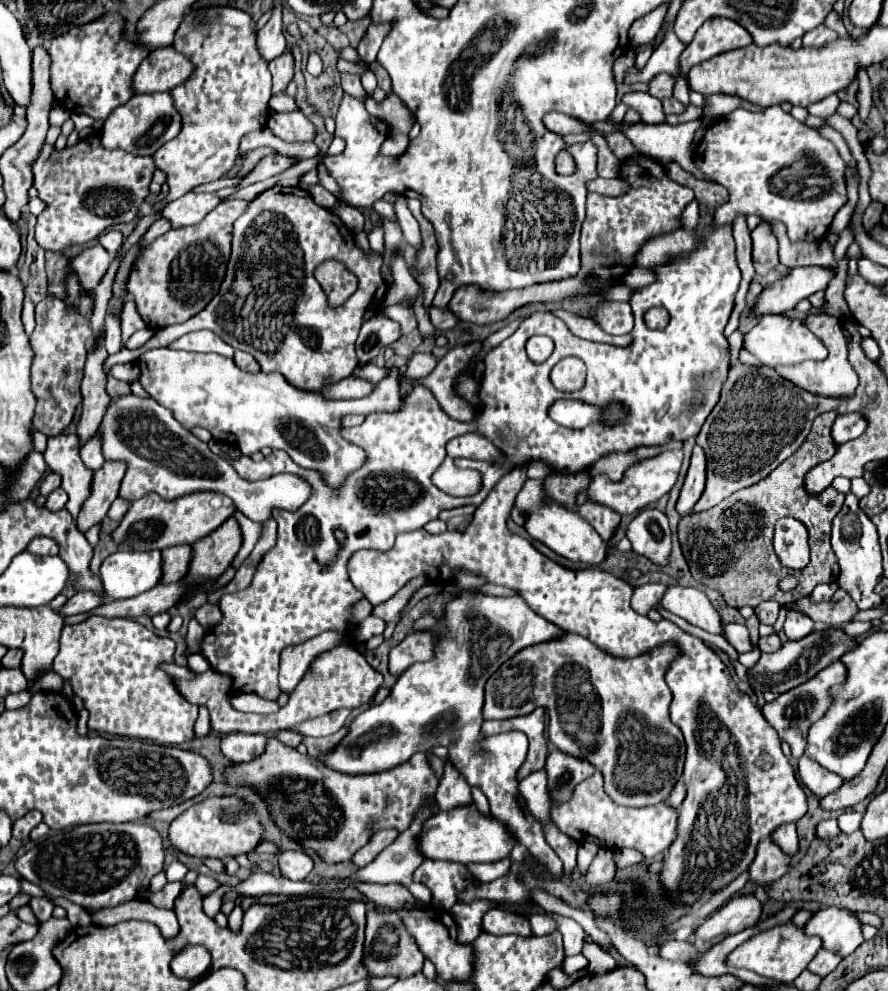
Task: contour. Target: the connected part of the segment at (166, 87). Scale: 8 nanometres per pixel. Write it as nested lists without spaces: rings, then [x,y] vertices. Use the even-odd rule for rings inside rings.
[[[161,47],[141,63],[133,77],[135,93],[171,91],[179,83],[185,83],[195,71],[193,63],[173,47]]]

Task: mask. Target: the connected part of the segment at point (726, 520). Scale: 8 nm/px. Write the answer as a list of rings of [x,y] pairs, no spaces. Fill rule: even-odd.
[[[835,411],[819,415],[813,421],[813,429],[809,437],[803,441],[803,445],[757,485],[735,491],[731,497],[727,497],[713,509],[693,513],[681,519],[679,543],[689,563],[691,575],[701,585],[717,589],[727,605],[735,609],[749,605],[755,609],[759,603],[769,599],[785,605],[797,601],[803,595],[811,595],[811,591],[819,583],[837,581],[839,565],[831,549],[829,537],[831,521],[843,507],[845,495],[835,491],[835,487],[827,487],[819,495],[809,495],[803,483],[809,469],[831,459],[837,453],[835,441],[831,439],[831,425],[835,417]],[[779,517],[793,517],[801,521],[809,531],[811,561],[801,571],[783,567],[773,551],[773,527]],[[787,575],[795,575],[801,583],[797,589],[783,593],[777,587],[777,583]]]

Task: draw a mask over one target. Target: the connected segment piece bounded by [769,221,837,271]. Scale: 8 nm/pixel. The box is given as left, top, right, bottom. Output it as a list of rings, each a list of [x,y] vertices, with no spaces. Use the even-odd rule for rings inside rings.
[[[769,221],[769,227],[773,231],[773,235],[779,241],[779,259],[785,267],[793,269],[793,267],[829,267],[833,271],[837,271],[837,261],[833,257],[833,249],[829,247],[827,241],[819,241],[819,243],[791,243],[783,223],[779,221]]]

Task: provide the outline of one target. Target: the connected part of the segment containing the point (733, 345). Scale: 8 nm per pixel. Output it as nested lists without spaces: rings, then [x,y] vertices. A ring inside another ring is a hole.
[[[735,330],[729,337],[729,350],[731,357],[729,359],[729,365],[733,365],[739,358],[739,352],[742,347],[743,334],[739,330]]]

